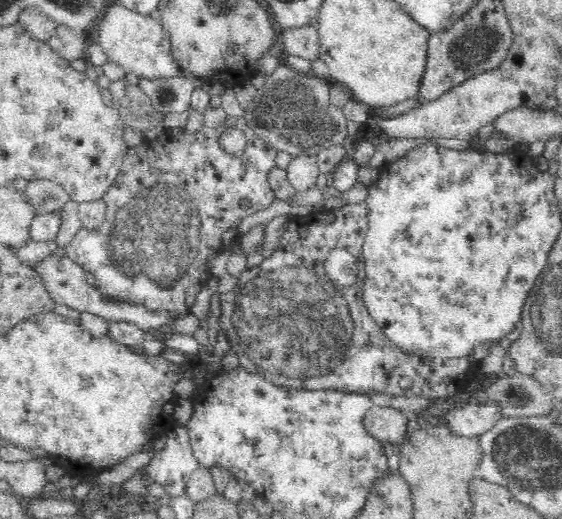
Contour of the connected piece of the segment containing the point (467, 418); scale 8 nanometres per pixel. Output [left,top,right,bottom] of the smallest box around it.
[428,401,502,436]

